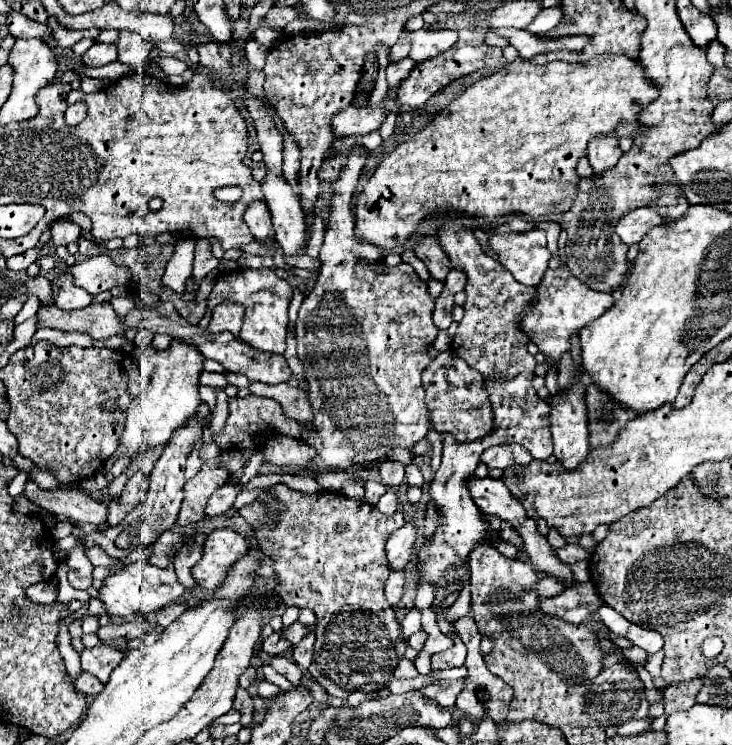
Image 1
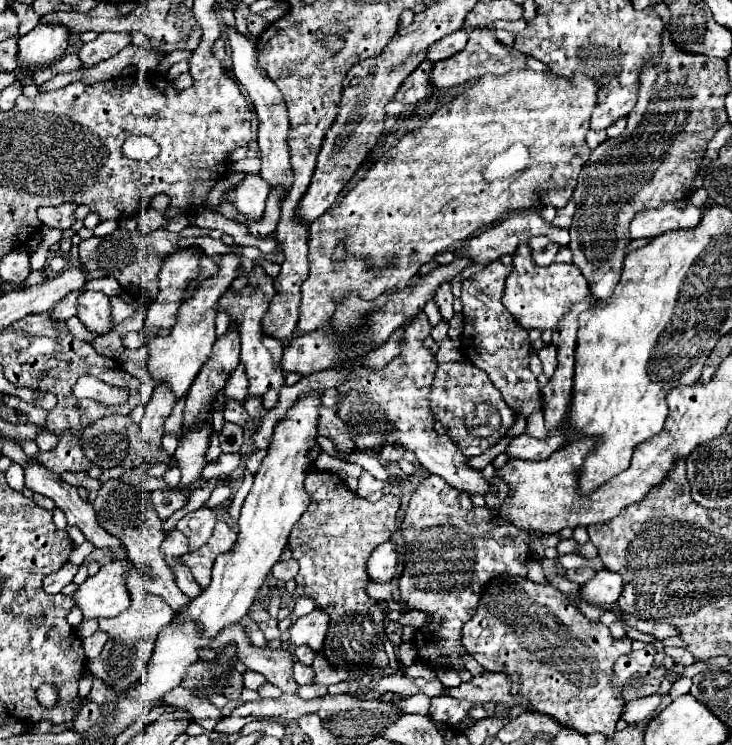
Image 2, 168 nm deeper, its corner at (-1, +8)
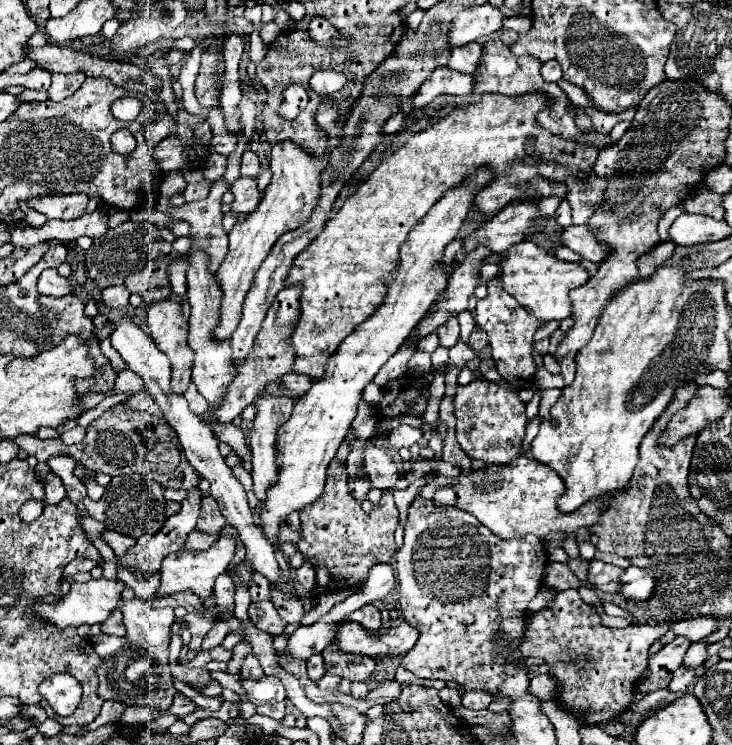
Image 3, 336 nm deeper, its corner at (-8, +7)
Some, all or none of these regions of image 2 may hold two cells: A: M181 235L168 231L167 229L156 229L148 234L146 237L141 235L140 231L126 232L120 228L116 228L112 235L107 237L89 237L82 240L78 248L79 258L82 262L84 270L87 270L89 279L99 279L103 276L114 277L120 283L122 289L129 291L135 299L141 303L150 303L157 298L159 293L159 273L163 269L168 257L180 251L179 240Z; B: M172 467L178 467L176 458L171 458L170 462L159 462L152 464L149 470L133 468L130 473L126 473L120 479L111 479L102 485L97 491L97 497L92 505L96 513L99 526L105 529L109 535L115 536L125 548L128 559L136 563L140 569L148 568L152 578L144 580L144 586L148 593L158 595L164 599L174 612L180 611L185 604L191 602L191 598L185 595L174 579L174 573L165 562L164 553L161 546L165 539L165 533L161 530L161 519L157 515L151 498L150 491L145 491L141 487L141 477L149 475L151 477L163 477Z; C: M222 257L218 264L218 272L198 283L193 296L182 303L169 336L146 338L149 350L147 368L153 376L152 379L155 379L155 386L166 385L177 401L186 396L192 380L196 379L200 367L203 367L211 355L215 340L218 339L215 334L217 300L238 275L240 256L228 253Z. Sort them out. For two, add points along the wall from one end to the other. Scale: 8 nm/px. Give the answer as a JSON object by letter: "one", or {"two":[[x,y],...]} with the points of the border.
{"A":"one","B":"one","C":"one"}

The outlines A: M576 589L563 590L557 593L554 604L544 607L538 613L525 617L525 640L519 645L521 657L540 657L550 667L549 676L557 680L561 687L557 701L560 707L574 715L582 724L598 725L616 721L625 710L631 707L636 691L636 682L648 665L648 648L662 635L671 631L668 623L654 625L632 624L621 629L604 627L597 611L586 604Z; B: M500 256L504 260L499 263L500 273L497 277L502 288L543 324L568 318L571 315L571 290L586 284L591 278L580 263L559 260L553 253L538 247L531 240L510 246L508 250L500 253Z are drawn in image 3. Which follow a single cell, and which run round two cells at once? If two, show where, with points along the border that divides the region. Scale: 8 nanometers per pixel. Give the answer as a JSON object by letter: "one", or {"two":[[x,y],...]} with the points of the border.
{"A":"one","B":"one"}

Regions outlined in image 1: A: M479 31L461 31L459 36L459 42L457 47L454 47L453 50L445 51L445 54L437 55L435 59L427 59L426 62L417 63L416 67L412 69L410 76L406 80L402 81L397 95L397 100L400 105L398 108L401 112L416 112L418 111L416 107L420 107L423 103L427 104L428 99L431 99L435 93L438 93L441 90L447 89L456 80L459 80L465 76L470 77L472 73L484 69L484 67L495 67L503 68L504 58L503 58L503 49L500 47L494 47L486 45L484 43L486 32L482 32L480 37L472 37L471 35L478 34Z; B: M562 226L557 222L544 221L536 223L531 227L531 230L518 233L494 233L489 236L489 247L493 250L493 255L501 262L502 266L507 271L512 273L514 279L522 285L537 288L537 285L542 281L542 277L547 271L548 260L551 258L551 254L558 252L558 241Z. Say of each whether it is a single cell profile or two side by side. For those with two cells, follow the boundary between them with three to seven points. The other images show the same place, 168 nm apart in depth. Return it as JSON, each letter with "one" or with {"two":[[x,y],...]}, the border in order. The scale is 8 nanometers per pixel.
{"A":"one","B":{"two":[[535,227],[540,228],[545,233],[548,250],[551,253]]}}

